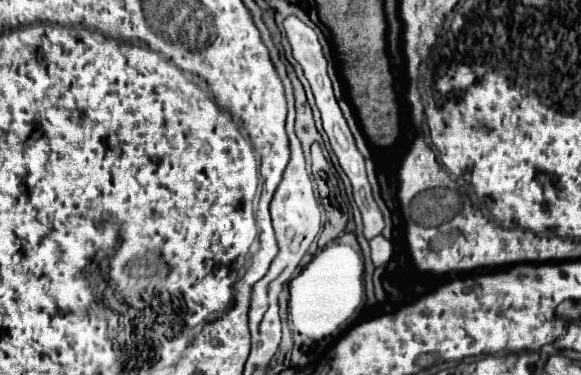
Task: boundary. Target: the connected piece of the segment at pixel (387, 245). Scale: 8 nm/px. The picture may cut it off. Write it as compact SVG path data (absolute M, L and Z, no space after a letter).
M377 235L369 241L369 245L371 245L371 259L373 259L375 267L387 265L387 261L391 259L391 253L393 253L391 241L387 241L383 235Z

